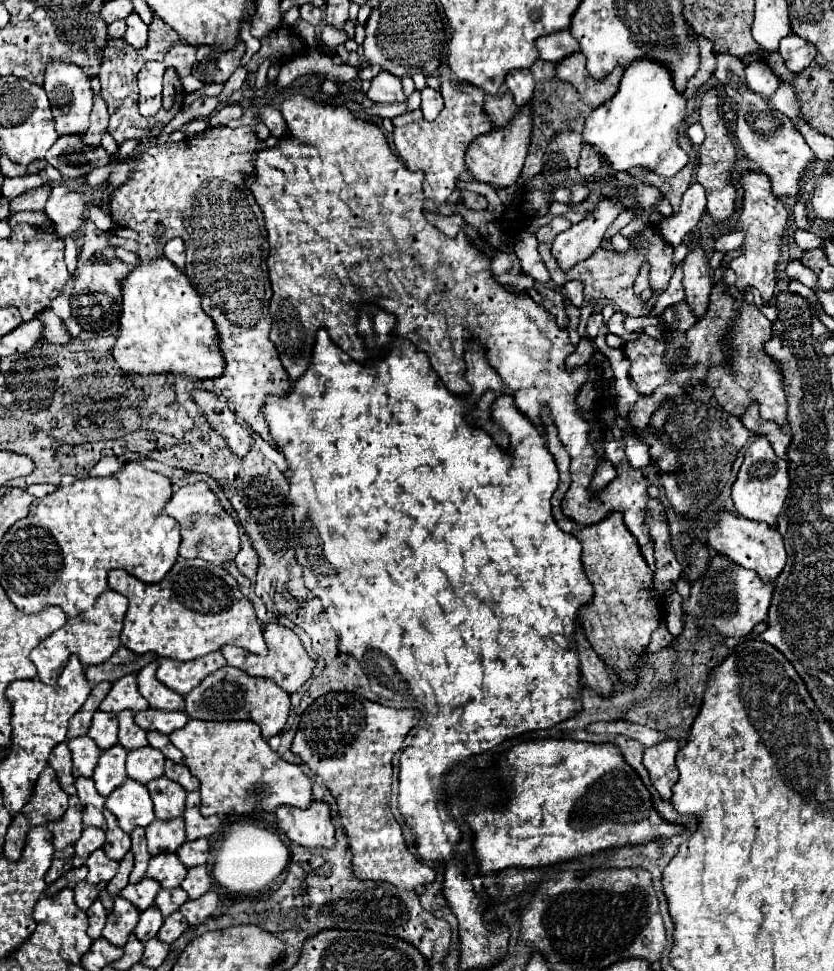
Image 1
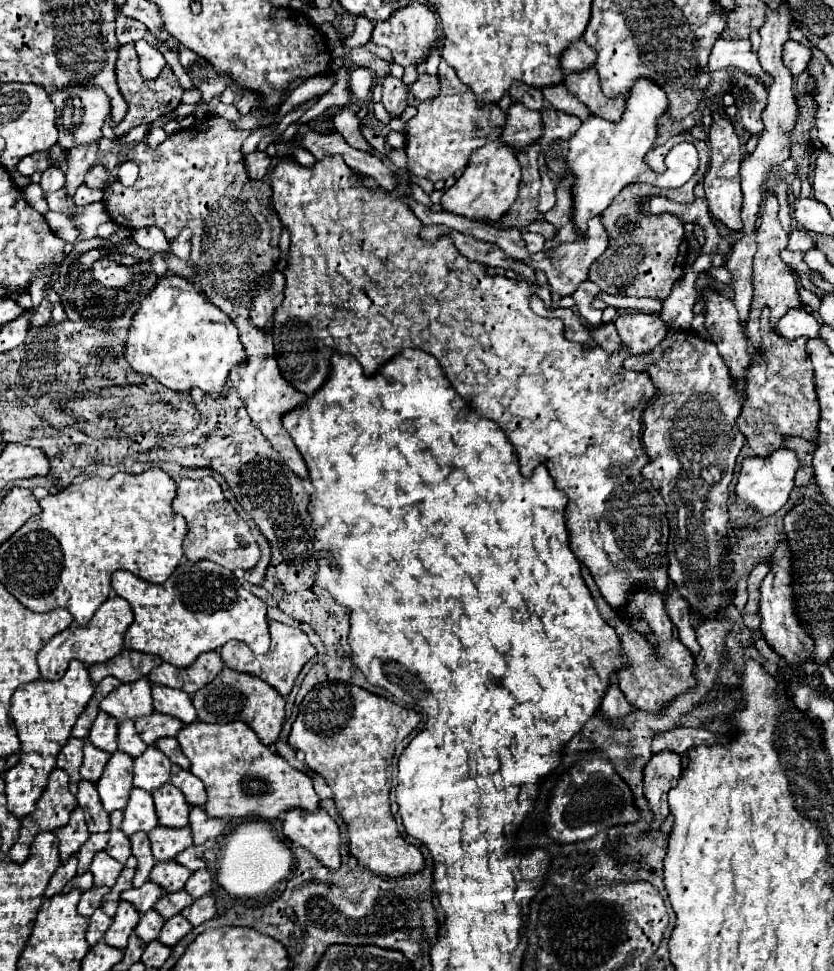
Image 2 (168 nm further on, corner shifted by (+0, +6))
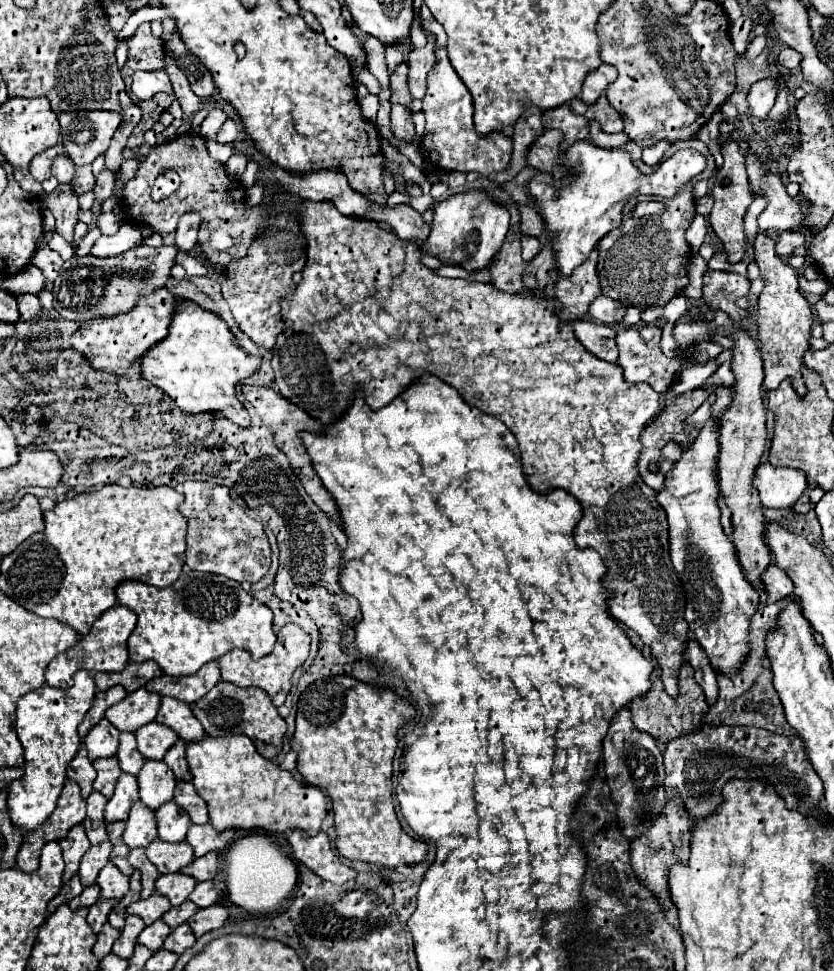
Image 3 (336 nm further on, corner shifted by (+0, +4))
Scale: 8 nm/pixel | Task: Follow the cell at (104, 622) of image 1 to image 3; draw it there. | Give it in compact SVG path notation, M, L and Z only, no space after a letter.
M114 605L112 609L108 609L106 613L102 613L100 619L96 619L96 623L92 625L92 631L82 637L76 647L56 655L48 669L46 669L46 683L58 689L68 689L72 685L72 677L76 671L80 669L88 669L88 671L102 671L102 673L118 673L128 665L128 649L126 649L126 641L130 637L130 633L136 627L136 613L130 611L124 605Z

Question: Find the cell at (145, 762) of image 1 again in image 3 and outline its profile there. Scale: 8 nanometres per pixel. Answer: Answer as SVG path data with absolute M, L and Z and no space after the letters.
M146 761L140 775L140 801L148 805L148 809L156 811L164 803L172 801L176 777L172 775L172 769L166 767L164 761Z

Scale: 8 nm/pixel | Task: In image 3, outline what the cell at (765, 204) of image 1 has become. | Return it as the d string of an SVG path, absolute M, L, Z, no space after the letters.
M756 235L754 259L760 267L760 277L764 279L764 289L758 297L758 337L762 341L764 359L764 391L776 389L784 379L792 379L792 387L798 395L806 395L806 385L802 381L804 353L810 349L810 327L812 327L812 307L798 291L798 273L784 263L774 251L776 243L768 235Z

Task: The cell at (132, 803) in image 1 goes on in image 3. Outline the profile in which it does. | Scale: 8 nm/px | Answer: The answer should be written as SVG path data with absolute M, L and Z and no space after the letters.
M138 801L130 811L130 817L126 821L126 831L124 831L122 839L130 849L136 849L136 847L146 849L148 843L152 843L156 839L154 811Z

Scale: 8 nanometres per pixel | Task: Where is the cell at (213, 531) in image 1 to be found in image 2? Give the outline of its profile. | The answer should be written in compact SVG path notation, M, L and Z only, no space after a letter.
M214 477L182 479L178 483L178 495L172 501L172 509L186 519L188 533L184 539L184 555L192 561L208 559L226 569L252 569L260 559L260 549L250 533L246 521L222 495L222 487Z

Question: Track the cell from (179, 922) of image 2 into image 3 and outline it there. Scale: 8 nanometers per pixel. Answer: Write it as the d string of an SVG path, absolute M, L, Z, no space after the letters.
M184 923L184 925L176 927L176 929L168 935L168 939L164 941L164 949L182 955L182 953L184 953L188 947L192 947L194 943L196 943L196 937L194 937L192 929Z

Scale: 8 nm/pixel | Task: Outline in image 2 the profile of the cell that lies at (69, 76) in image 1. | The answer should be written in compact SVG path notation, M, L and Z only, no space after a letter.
M66 85L64 89L56 91L50 95L52 103L56 105L56 125L58 125L58 143L64 149L72 149L76 145L84 145L84 143L92 143L98 141L102 137L102 125L104 119L110 113L110 101L106 97L106 93L96 87L96 85Z

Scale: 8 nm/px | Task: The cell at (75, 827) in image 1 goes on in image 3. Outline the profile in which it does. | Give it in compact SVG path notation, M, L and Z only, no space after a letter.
M82 825L72 827L70 833L68 833L68 837L60 841L60 847L62 847L64 861L66 861L64 883L68 883L70 877L78 873L80 859L82 859L84 853L90 849L90 841L88 841L88 837L86 837L86 833L84 833L84 827L82 827Z

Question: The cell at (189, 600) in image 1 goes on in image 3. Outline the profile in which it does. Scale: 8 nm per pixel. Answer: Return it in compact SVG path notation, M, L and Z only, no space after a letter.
M188 571L164 589L140 581L124 581L116 589L116 597L138 615L136 629L128 639L130 661L156 661L172 677L192 675L234 647L246 649L252 659L260 659L272 651L276 641L272 611L246 593L240 583L222 575Z

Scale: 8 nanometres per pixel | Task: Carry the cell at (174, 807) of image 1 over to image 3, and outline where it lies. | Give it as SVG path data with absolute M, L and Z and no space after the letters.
M174 801L162 805L156 811L158 821L158 837L166 843L180 843L186 839L186 831L190 827L188 813L182 807L176 807Z

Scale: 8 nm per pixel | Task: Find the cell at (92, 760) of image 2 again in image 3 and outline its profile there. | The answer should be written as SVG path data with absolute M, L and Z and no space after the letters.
M106 757L106 759L96 759L94 769L98 771L98 777L94 781L94 789L100 791L104 797L112 797L112 791L116 787L116 779L120 777L120 767L116 757Z

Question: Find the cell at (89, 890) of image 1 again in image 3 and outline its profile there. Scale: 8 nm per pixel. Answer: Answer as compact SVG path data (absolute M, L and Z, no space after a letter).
M100 899L98 903L94 903L94 905L90 907L88 925L94 929L94 933L100 933L102 925L108 921L108 913L112 911L112 907L114 907L116 903L118 903L116 899Z

